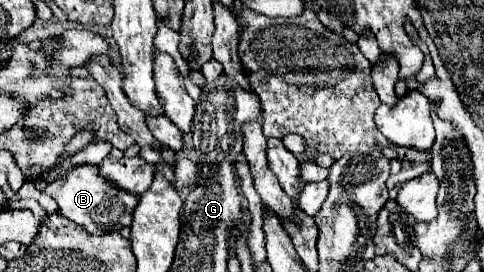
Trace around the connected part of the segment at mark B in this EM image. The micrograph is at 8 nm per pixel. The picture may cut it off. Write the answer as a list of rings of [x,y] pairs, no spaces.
[[[94,165],[74,167],[66,175],[66,179],[48,183],[42,193],[56,199],[62,217],[84,227],[92,235],[112,233],[112,231],[120,231],[122,227],[128,227],[132,223],[134,205],[138,201],[138,197],[130,197],[128,193],[122,193],[120,189],[106,185],[102,181],[102,177],[98,177],[98,167],[94,167]]]

